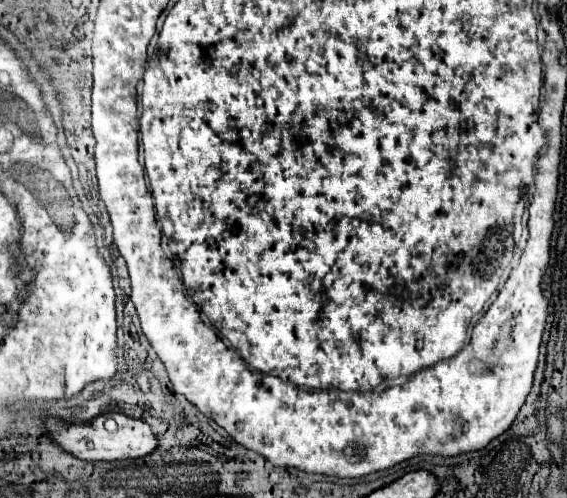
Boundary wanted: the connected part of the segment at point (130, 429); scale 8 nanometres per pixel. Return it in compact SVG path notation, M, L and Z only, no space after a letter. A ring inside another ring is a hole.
M109 413L109 415L99 415L89 423L63 423L59 419L49 419L47 421L47 431L49 435L69 453L73 453L79 459L87 461L119 461L119 459L141 459L151 455L157 449L157 437L153 429L141 421L127 417L123 413ZM115 419L117 421L117 431L107 431L105 421Z

